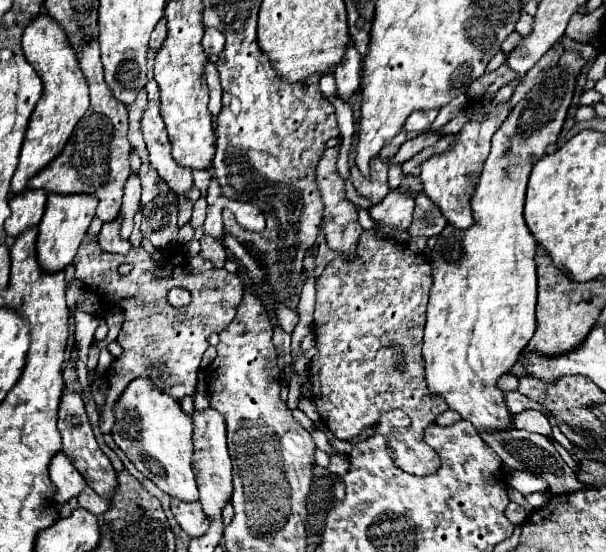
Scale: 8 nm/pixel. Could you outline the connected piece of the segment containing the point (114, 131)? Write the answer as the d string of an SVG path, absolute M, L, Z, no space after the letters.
M91 43L83 47L79 55L81 71L89 85L91 105L87 113L79 119L79 123L73 129L73 135L69 137L63 153L55 159L55 163L49 163L45 171L41 171L37 177L31 179L31 189L43 189L47 193L59 193L59 195L95 195L99 199L95 217L99 217L103 223L113 221L119 215L121 199L123 199L123 187L129 179L129 153L131 145L127 139L129 119L127 107L113 99L111 91L107 89L103 81L103 65L99 59L99 43Z

